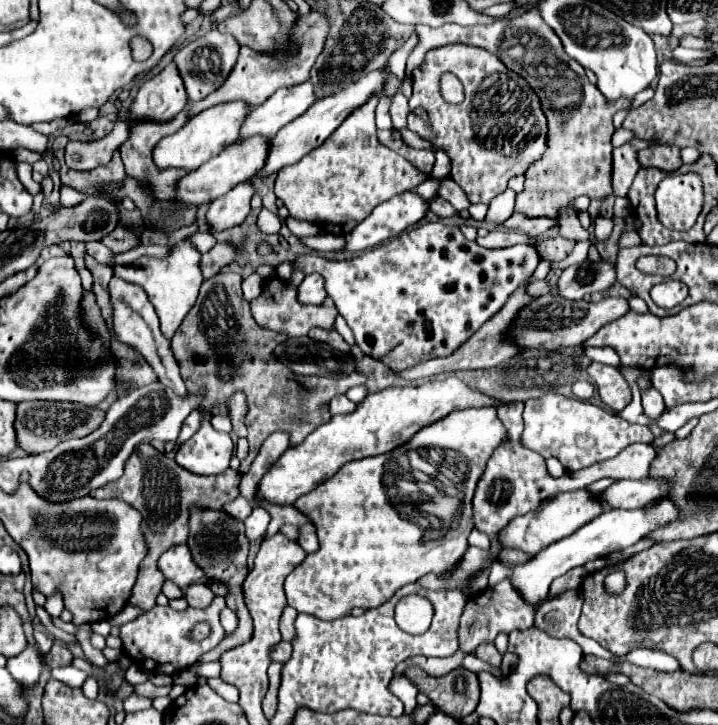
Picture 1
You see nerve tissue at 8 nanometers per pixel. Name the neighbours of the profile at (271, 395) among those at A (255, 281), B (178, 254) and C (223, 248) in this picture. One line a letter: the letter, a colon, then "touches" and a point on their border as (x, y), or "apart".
A: touches (242, 293)
B: touches (188, 310)
C: touches (212, 276)

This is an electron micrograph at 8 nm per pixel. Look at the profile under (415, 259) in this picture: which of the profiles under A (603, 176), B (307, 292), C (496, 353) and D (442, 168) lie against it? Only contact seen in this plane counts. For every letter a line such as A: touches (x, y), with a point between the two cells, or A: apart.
A: apart
B: touches (321, 278)
C: touches (478, 328)
D: apart

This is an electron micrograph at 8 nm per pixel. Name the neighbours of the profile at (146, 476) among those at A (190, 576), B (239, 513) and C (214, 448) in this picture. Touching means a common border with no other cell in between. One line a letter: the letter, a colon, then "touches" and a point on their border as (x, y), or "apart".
A: touches (162, 554)
B: touches (229, 501)
C: touches (198, 473)

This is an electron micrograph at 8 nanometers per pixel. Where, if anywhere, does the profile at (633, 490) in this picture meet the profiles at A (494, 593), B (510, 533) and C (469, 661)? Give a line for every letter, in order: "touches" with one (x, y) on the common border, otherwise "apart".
A: apart
B: touches (600, 501)
C: apart

